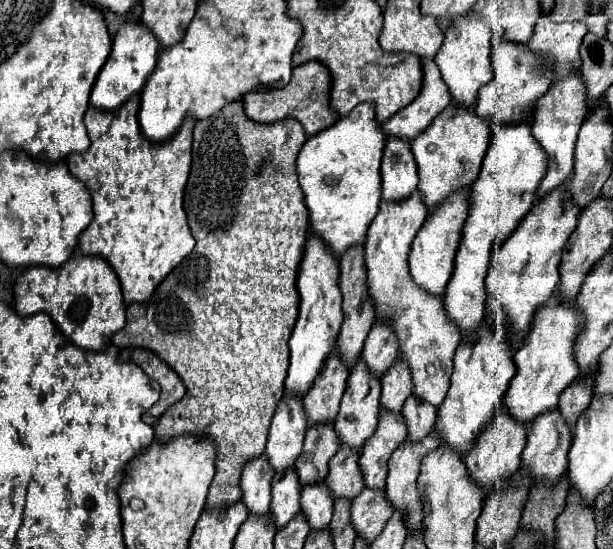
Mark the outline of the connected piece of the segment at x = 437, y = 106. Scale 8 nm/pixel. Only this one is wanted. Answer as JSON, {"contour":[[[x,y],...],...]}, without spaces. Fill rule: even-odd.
{"contour":[[[424,57],[422,59],[422,89],[418,97],[408,107],[392,115],[382,125],[382,131],[390,137],[402,137],[412,141],[448,105],[450,105],[450,91],[446,83],[442,83],[442,77],[434,59]]]}

